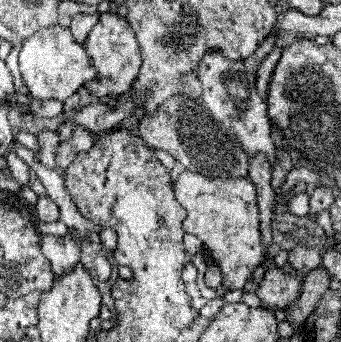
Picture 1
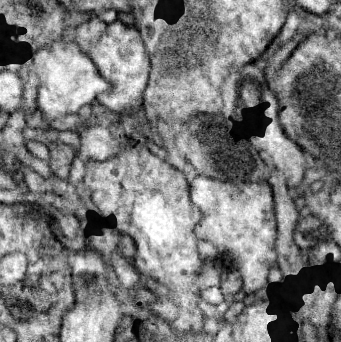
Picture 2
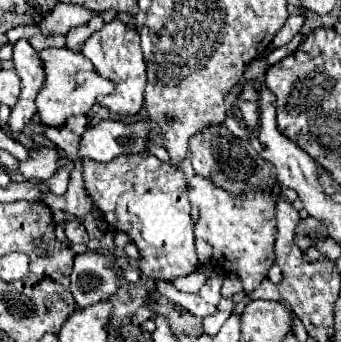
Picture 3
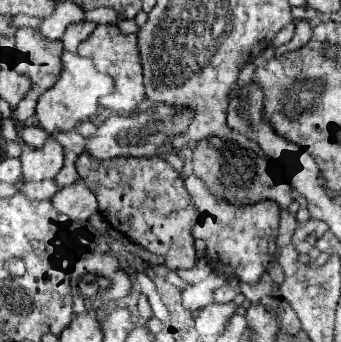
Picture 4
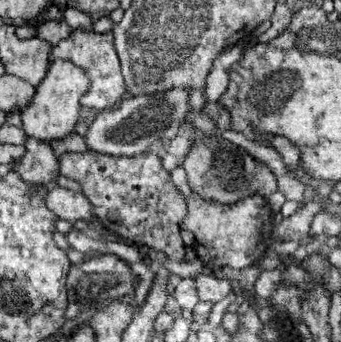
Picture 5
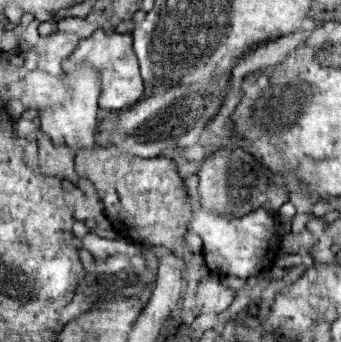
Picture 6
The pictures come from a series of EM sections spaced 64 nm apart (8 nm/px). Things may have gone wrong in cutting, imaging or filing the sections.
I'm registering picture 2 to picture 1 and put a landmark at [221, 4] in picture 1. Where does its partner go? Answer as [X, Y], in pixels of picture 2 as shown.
[228, 7]

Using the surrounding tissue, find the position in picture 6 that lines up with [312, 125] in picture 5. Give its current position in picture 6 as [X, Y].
[327, 139]

